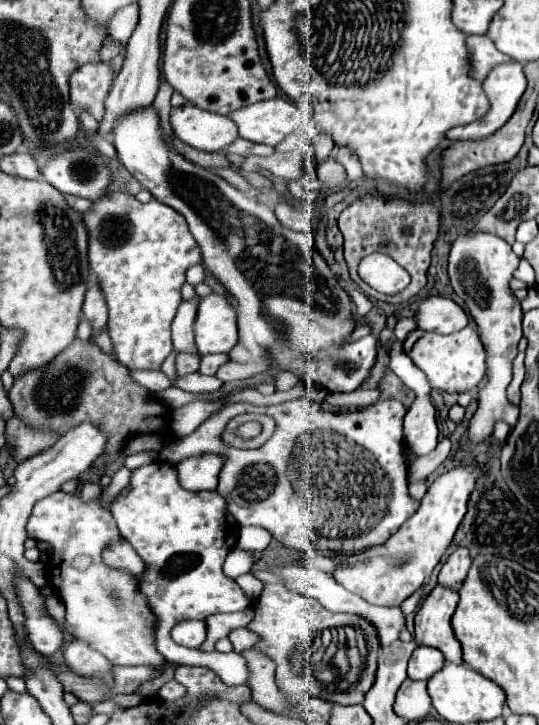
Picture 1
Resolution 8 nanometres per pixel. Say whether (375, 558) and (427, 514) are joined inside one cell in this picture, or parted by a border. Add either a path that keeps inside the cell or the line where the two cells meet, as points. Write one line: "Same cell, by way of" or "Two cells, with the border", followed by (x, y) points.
Same cell, by way of (377, 560), (415, 545), (414, 527)

